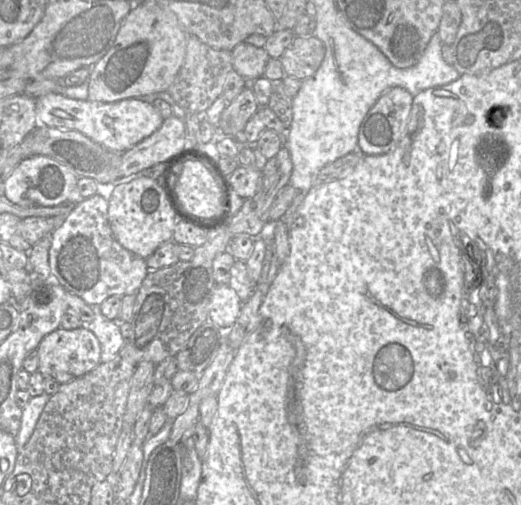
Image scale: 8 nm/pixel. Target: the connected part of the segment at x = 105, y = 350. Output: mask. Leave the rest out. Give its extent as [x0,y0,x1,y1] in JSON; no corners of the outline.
[81,305,126,363]

